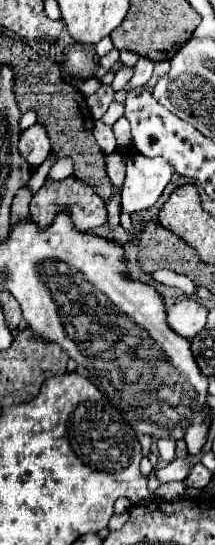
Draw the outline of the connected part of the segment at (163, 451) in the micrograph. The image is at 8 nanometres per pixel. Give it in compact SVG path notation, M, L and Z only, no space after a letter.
M161 439L159 443L159 455L165 461L173 461L175 459L175 441L173 439Z

